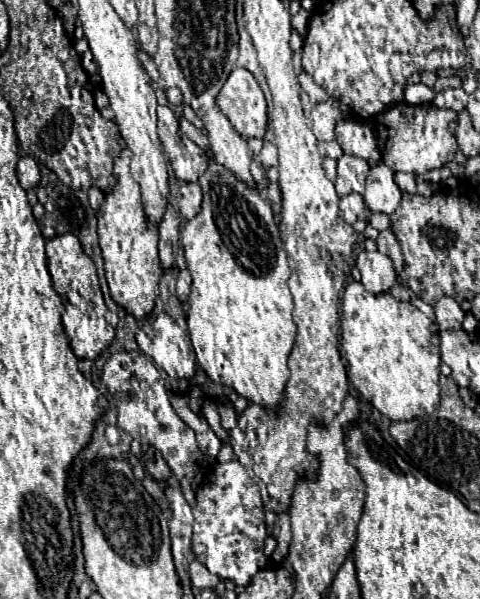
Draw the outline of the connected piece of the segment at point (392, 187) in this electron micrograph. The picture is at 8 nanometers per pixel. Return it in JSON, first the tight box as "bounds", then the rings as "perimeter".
{"bounds":[364,165,400,213],"perimeter":[[[374,165],[370,169],[370,175],[366,179],[366,191],[364,201],[366,207],[372,213],[394,213],[400,205],[400,189],[394,183],[394,171],[390,171],[386,165]]]}

